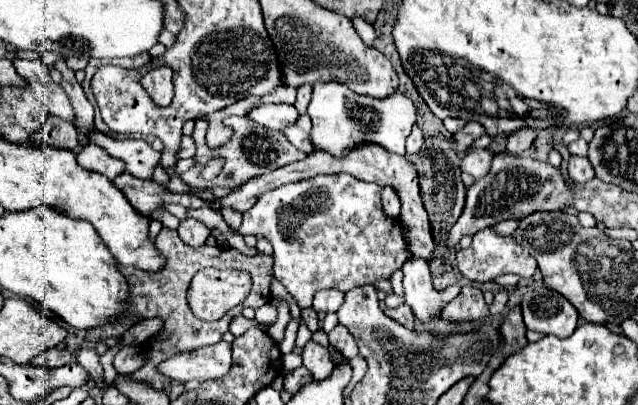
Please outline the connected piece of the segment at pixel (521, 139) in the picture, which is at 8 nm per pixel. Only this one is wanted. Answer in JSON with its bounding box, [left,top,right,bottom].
[506,128,536,154]

